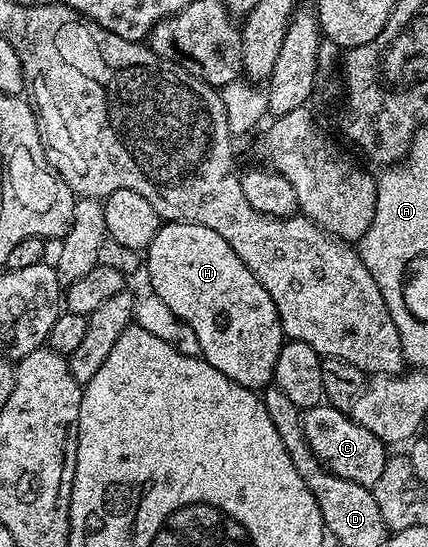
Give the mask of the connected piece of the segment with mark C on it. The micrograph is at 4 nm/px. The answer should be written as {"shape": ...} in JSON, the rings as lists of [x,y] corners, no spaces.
{"shape":[[[321,405],[310,407],[303,412],[304,436],[309,452],[321,459],[323,466],[332,474],[346,481],[354,481],[363,487],[372,488],[382,477],[382,469],[390,457],[389,448],[370,429],[362,429],[353,421],[351,414],[339,411],[337,407]]]}

